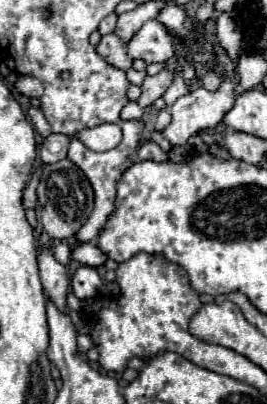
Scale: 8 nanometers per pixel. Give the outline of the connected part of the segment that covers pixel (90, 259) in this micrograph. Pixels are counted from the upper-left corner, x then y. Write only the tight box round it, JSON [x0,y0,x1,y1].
[71,243,107,267]

